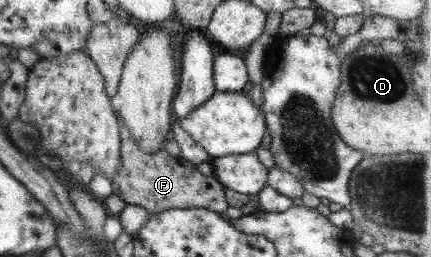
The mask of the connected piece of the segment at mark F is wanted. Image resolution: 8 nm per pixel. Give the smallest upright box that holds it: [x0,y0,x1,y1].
[112,111,228,213]

